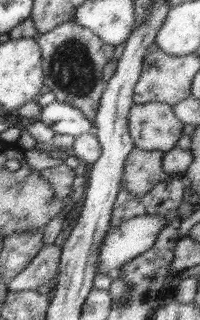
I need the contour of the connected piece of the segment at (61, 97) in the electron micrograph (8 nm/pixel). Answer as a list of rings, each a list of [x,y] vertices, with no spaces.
[[[74,20],[64,22],[54,30],[37,36],[36,39],[41,50],[44,88],[54,92],[56,101],[65,102],[80,110],[93,123],[106,86],[102,79],[102,70],[113,58],[114,47],[93,34],[91,29],[80,26]]]

